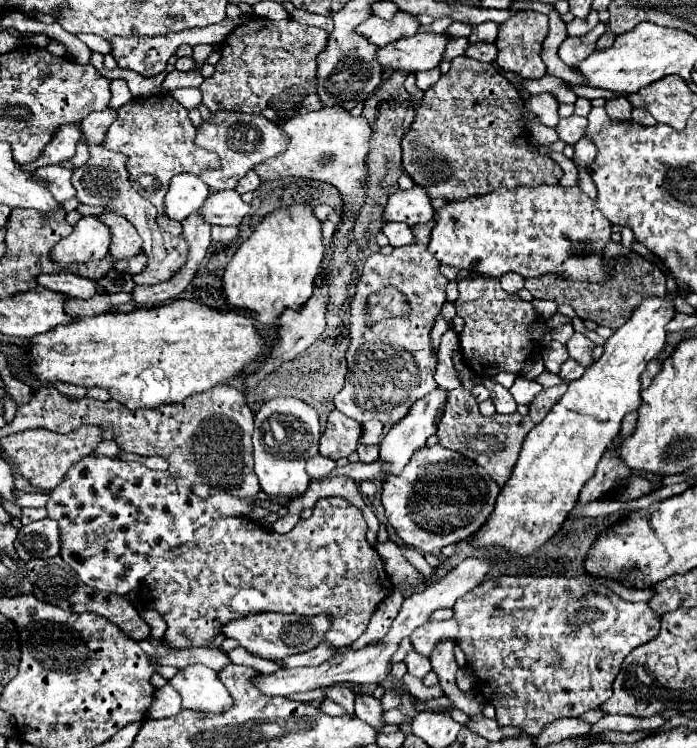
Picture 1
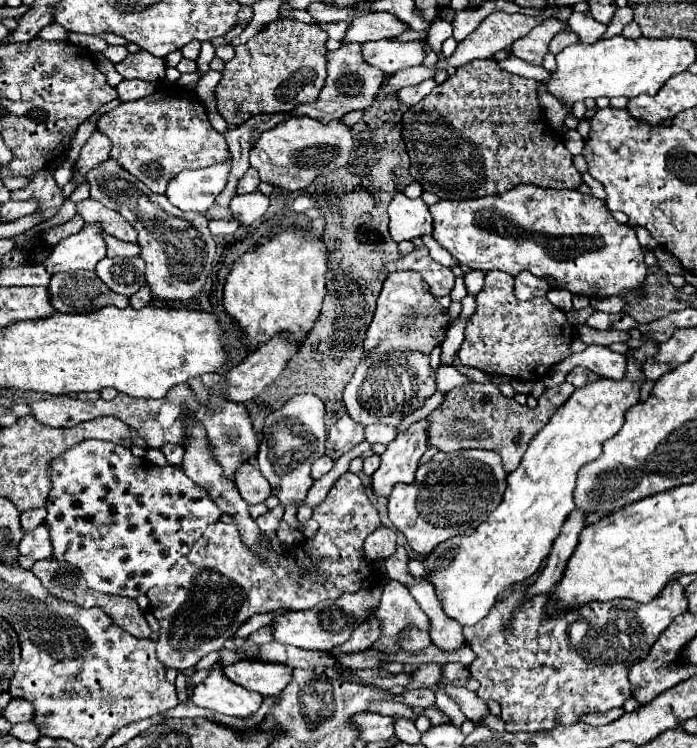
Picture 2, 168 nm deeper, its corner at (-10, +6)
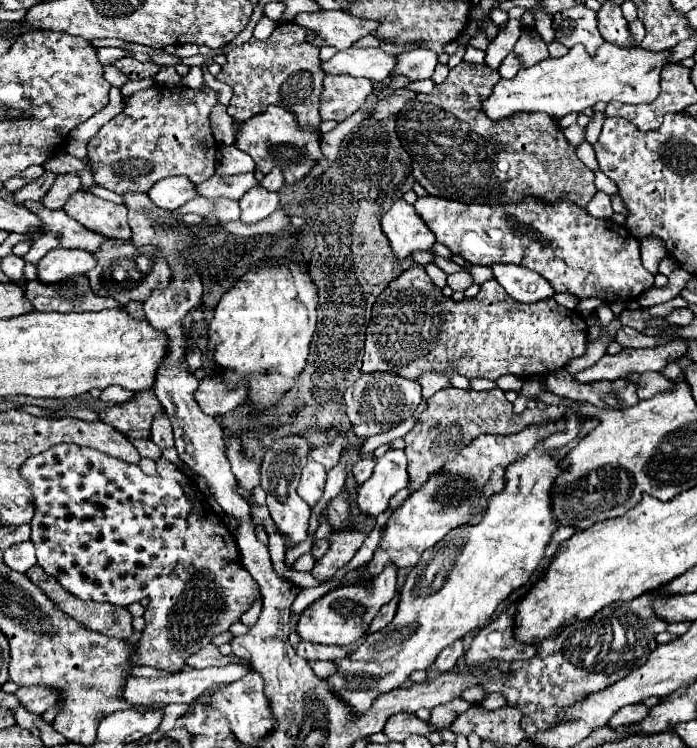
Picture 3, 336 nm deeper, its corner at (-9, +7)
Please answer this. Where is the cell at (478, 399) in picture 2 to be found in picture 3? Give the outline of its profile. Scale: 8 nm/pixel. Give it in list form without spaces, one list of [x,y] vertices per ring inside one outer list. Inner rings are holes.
[[[442,388],[430,400],[428,408],[422,412],[420,420],[414,428],[404,436],[406,442],[406,456],[408,456],[408,474],[410,474],[410,488],[420,488],[430,474],[442,470],[442,466],[456,458],[462,450],[462,444],[470,444],[480,434],[518,434],[528,426],[546,426],[562,418],[566,410],[566,402],[548,404],[546,408],[526,408],[522,414],[514,414],[512,402],[506,400],[500,388],[474,392],[474,390],[460,390],[460,388]]]

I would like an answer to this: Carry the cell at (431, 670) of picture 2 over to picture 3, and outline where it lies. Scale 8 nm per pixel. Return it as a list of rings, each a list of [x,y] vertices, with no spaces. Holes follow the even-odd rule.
[[[460,638],[460,640],[456,640],[454,644],[446,646],[446,648],[438,654],[438,660],[434,662],[434,666],[436,666],[440,672],[448,672],[448,670],[454,668],[454,664],[456,664],[456,660],[462,656],[462,652],[464,652],[464,642],[462,642],[462,638]]]

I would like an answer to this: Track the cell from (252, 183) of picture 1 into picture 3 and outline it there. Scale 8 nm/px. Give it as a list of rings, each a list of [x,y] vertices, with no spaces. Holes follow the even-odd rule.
[[[244,172],[244,174],[234,174],[234,176],[214,174],[210,180],[198,184],[196,188],[200,196],[208,196],[208,198],[226,196],[232,200],[240,200],[254,184],[256,184],[254,172]]]

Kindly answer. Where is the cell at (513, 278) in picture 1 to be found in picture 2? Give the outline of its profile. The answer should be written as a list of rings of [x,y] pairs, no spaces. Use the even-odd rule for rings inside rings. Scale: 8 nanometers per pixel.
[[[523,271],[515,277],[515,297],[519,301],[529,301],[533,297],[545,297],[549,289],[551,285],[547,285],[545,279],[535,277],[533,273]]]

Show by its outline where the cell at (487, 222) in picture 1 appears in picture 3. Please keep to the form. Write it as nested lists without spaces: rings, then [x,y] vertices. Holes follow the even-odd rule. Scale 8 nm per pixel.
[[[424,196],[414,202],[418,216],[436,234],[436,242],[444,244],[452,254],[462,256],[468,264],[492,266],[492,264],[520,264],[540,276],[544,276],[556,292],[568,292],[578,298],[600,298],[606,304],[628,302],[638,298],[644,290],[654,286],[654,276],[648,274],[640,262],[640,240],[634,238],[624,226],[612,220],[594,218],[586,208],[568,202],[544,202],[534,196],[526,196],[514,204],[462,204],[438,196]]]

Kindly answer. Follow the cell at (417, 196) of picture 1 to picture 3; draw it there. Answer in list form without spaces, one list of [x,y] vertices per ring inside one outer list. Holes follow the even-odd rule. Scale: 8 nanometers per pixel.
[[[402,198],[392,204],[392,208],[382,216],[380,224],[400,260],[408,258],[414,250],[430,250],[436,242],[430,228],[426,228],[422,218],[414,212],[414,206]]]

